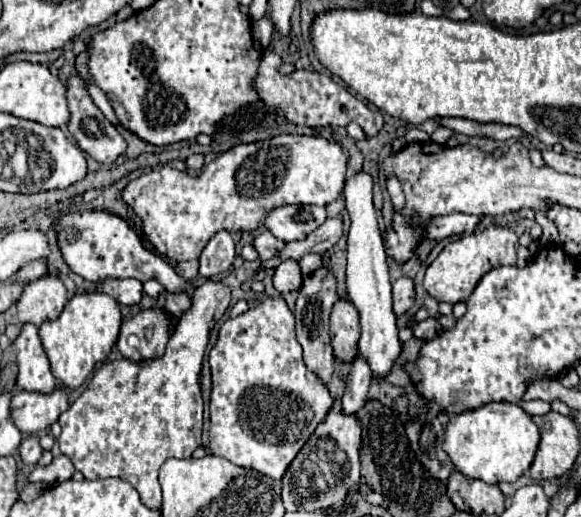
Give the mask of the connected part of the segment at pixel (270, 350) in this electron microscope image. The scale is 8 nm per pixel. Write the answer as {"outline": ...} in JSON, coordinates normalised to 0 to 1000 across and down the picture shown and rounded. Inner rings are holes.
{"outline":[[[460,574],[446,586],[439,586],[435,594],[429,594],[422,605],[401,613],[401,617],[391,617],[377,644],[373,644],[373,660],[367,667],[367,675],[360,679],[360,706],[363,706],[363,772],[360,772],[360,814],[363,814],[363,826],[360,826],[360,868],[367,880],[373,884],[387,884],[394,888],[398,896],[411,899],[411,903],[425,903],[425,907],[439,907],[473,930],[484,930],[491,907],[497,903],[497,896],[504,892],[504,884],[515,876],[515,868],[522,865],[522,857],[535,845],[535,838],[542,834],[542,826],[559,810],[559,799],[566,799],[570,783],[573,783],[573,772],[559,749],[559,741],[525,710],[522,702],[522,687],[518,687],[518,667],[511,663],[508,656],[508,613],[501,605],[501,598],[494,594],[491,578],[487,574]]]}

